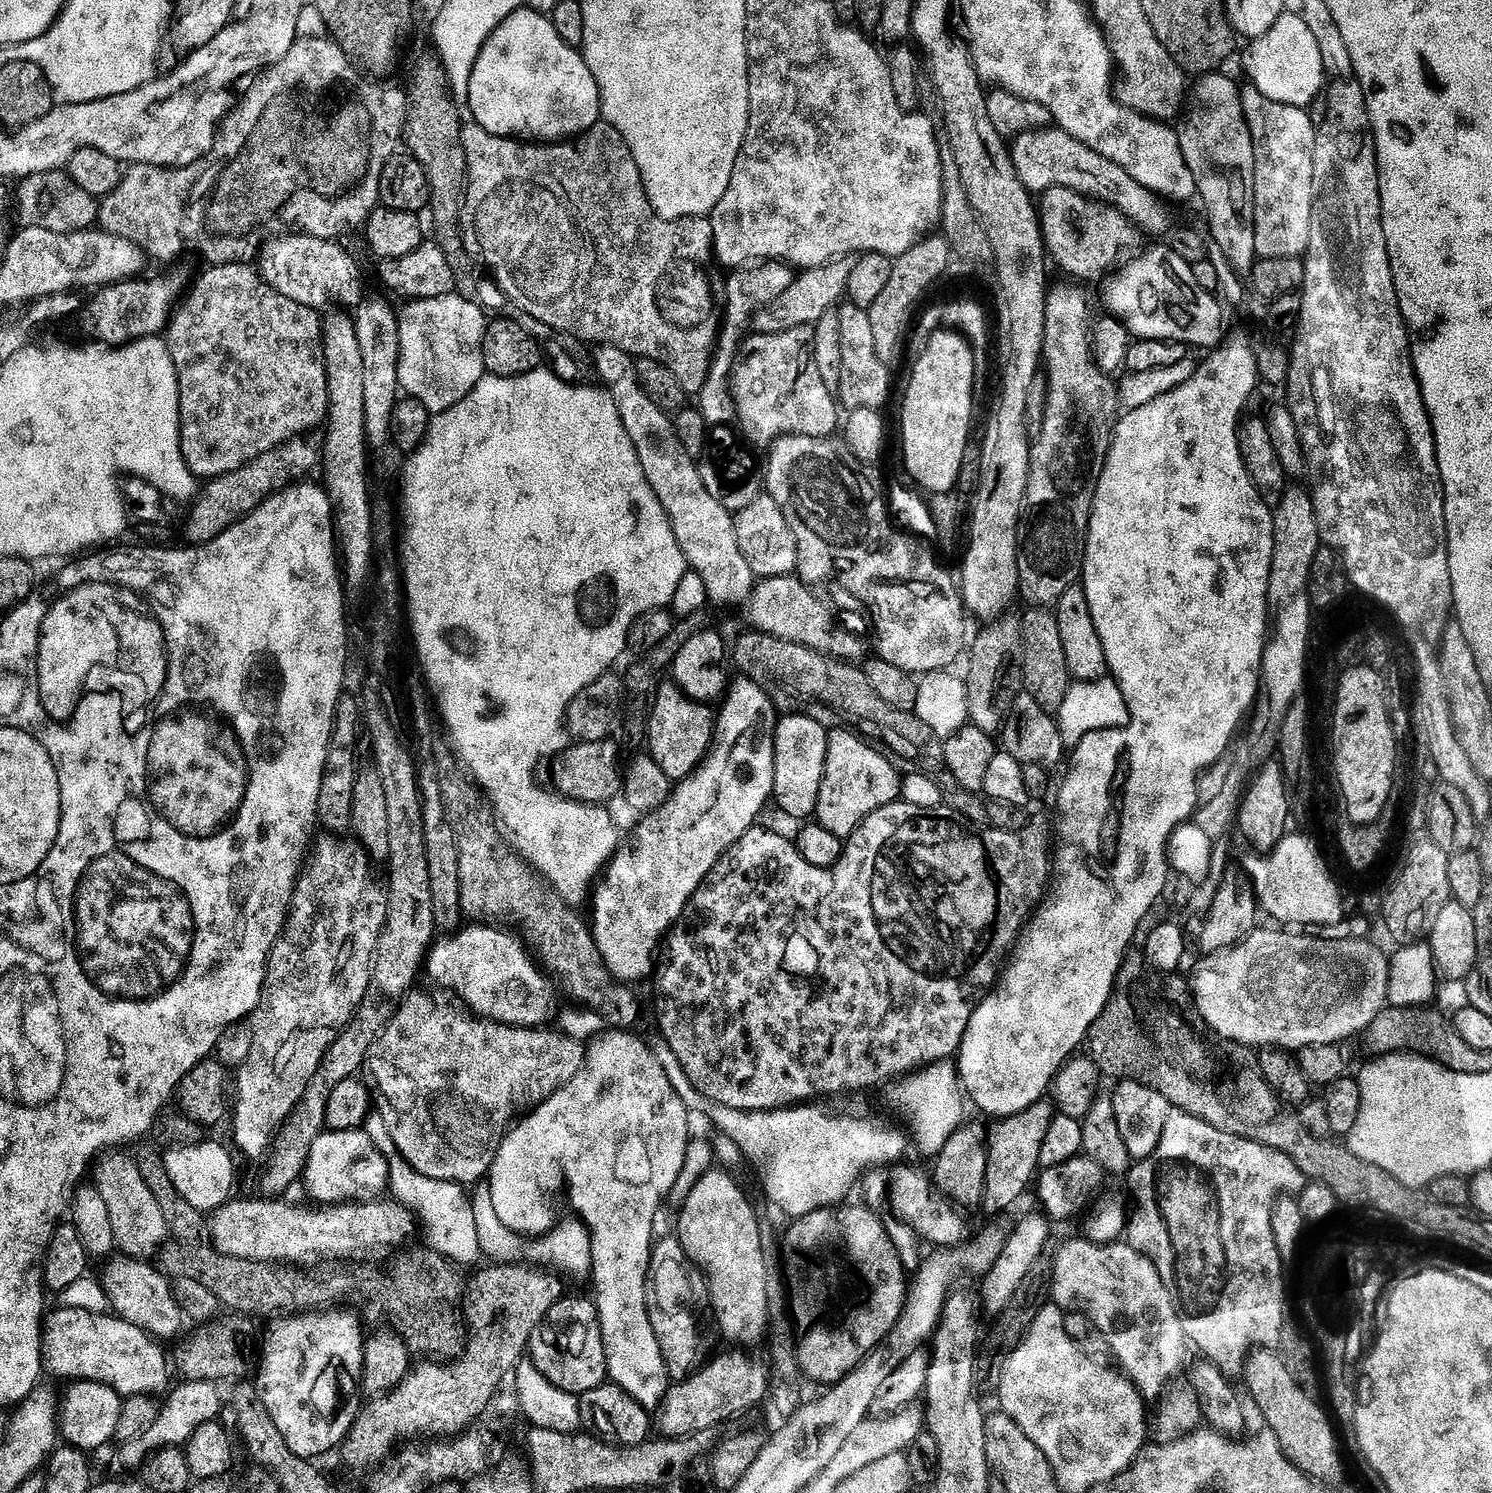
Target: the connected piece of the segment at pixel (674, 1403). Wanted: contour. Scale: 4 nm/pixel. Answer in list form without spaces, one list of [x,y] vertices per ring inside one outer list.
[[[728,1350],[707,1364],[688,1379],[673,1383],[662,1406],[665,1426],[681,1437],[707,1433],[706,1430],[764,1402],[769,1395],[769,1369],[742,1350]]]

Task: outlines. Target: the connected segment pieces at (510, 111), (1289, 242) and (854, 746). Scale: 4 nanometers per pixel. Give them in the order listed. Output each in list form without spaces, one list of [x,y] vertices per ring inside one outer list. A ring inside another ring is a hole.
[[[527,6],[520,8],[519,11],[513,13],[503,24],[487,40],[487,44],[481,50],[480,57],[477,59],[476,66],[472,72],[472,78],[466,87],[468,93],[468,108],[472,111],[471,119],[475,123],[481,124],[486,131],[495,136],[507,136],[515,138],[521,142],[568,142],[573,138],[579,138],[588,132],[591,128],[595,128],[602,120],[602,97],[600,87],[596,81],[596,75],[589,70],[587,59],[583,55],[580,56],[575,47],[569,44],[563,36],[560,35],[555,23],[545,13],[537,12]]]
[[[1251,82],[1238,92],[1244,117],[1256,144],[1256,250],[1265,260],[1295,260],[1314,244],[1314,221],[1318,216],[1317,129],[1303,108],[1291,108],[1267,100]]]
[[[847,727],[828,734],[826,770],[818,796],[815,819],[819,825],[841,838],[850,838],[868,817],[902,796],[902,776],[896,773],[891,759]],[[860,739],[860,740],[859,740]]]

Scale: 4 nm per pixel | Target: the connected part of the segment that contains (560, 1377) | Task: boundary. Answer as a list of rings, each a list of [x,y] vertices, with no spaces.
[[[568,1299],[557,1300],[551,1312],[548,1313],[548,1319],[540,1325],[538,1330],[534,1330],[532,1340],[528,1343],[527,1355],[530,1357],[532,1365],[538,1370],[542,1370],[542,1374],[551,1384],[573,1394],[583,1394],[602,1386],[609,1379],[606,1346],[602,1338],[600,1315],[595,1303],[591,1299]]]

